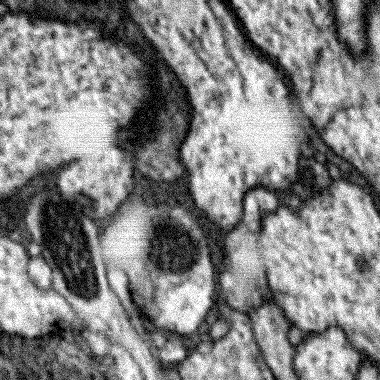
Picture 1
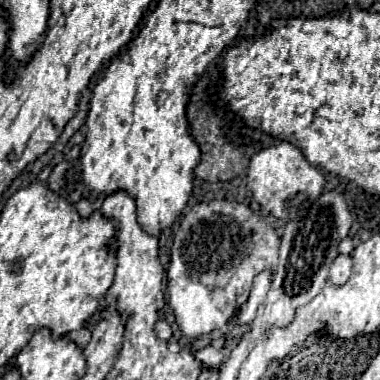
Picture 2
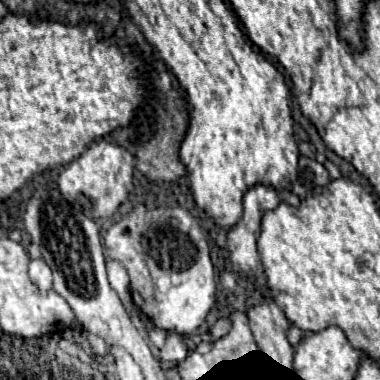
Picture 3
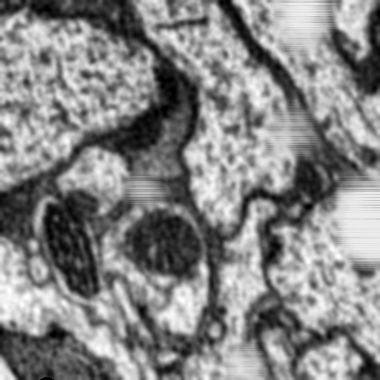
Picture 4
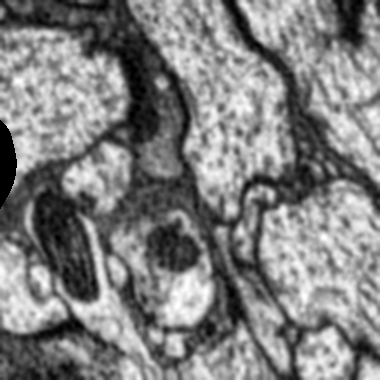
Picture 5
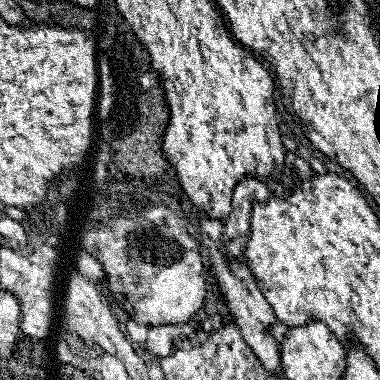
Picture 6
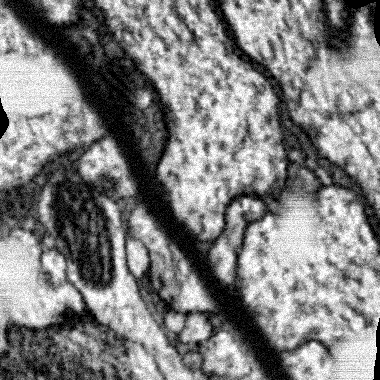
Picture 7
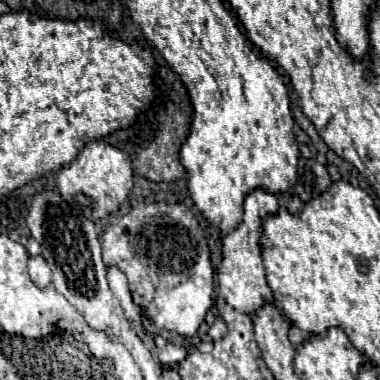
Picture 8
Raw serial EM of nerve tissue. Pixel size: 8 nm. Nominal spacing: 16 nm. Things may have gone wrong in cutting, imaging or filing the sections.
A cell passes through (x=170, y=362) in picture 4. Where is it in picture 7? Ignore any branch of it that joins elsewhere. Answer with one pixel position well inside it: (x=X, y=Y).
(x=197, y=331)

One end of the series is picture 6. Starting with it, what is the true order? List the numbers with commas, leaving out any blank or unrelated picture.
6, 5, 7, 3, 1, 8, 2, 4

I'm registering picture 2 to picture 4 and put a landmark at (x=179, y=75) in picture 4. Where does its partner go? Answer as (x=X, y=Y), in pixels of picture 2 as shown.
(x=200, y=75)

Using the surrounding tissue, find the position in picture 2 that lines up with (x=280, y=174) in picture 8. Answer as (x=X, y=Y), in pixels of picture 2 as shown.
(x=99, y=174)

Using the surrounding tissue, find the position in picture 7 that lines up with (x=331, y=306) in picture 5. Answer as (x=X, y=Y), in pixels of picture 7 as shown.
(x=313, y=321)

